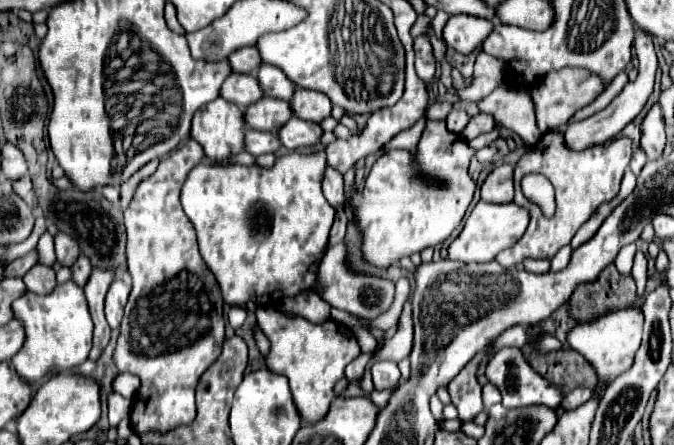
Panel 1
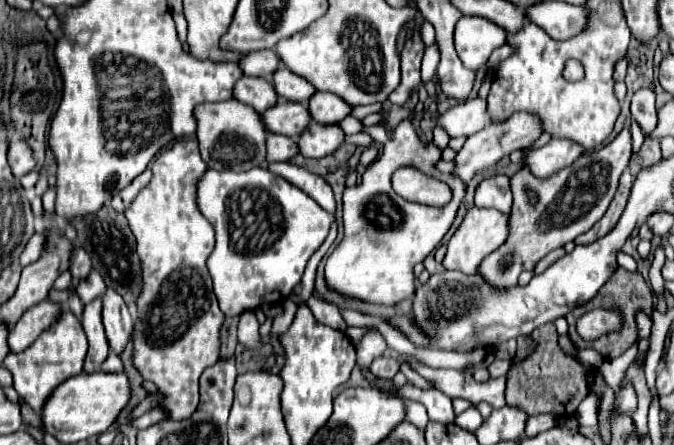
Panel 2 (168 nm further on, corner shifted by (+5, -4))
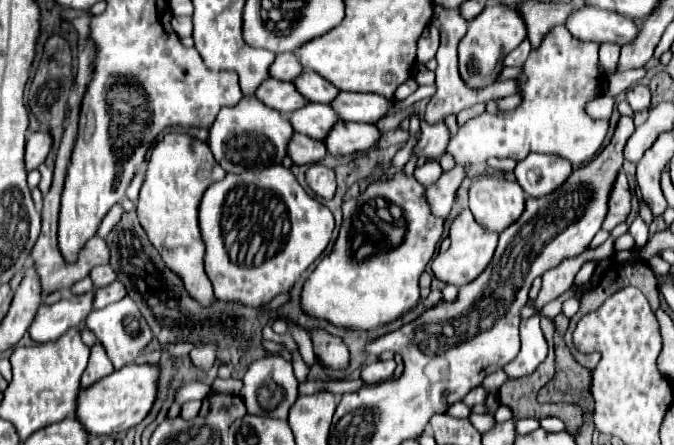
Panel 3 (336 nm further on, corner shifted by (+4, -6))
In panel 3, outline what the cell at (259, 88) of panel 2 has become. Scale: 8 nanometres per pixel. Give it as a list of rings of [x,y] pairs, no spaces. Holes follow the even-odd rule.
[[[268,78],[256,92],[256,96],[270,108],[276,108],[282,114],[292,114],[302,108],[308,100],[294,88],[294,82],[282,82]]]

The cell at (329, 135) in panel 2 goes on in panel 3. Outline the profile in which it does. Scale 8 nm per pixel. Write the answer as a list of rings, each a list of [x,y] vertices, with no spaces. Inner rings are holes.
[[[340,122],[324,138],[326,148],[334,156],[346,156],[354,152],[364,152],[378,144],[380,130],[376,124],[358,124],[358,122]]]

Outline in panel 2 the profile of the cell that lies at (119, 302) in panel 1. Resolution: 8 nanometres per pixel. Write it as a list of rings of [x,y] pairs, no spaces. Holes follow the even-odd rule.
[[[107,290],[103,294],[103,326],[109,346],[119,354],[129,342],[133,320],[129,316],[125,300],[115,290]]]

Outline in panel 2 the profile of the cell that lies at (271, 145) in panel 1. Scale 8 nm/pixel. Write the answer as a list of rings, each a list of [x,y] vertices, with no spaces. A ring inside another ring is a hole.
[[[267,134],[267,162],[287,162],[295,154],[299,154],[299,150],[293,138]]]

